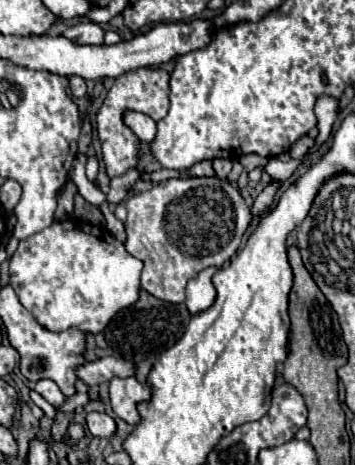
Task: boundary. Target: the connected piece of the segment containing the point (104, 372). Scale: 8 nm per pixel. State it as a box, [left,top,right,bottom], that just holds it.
[77,357,137,385]

